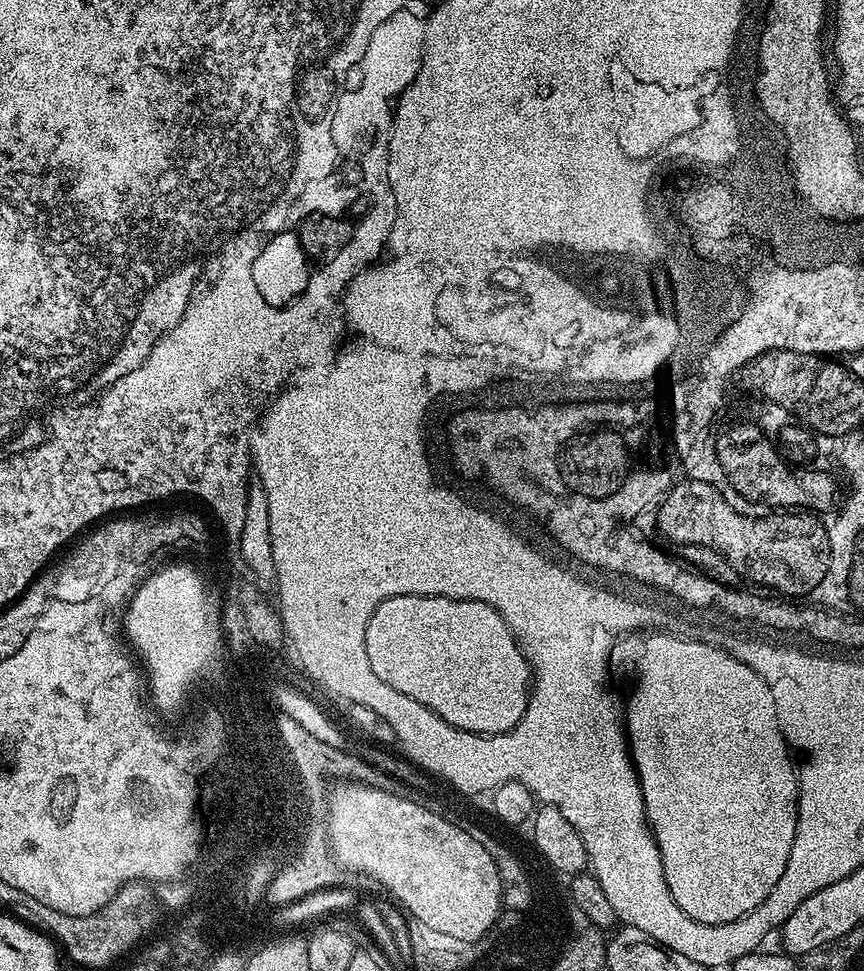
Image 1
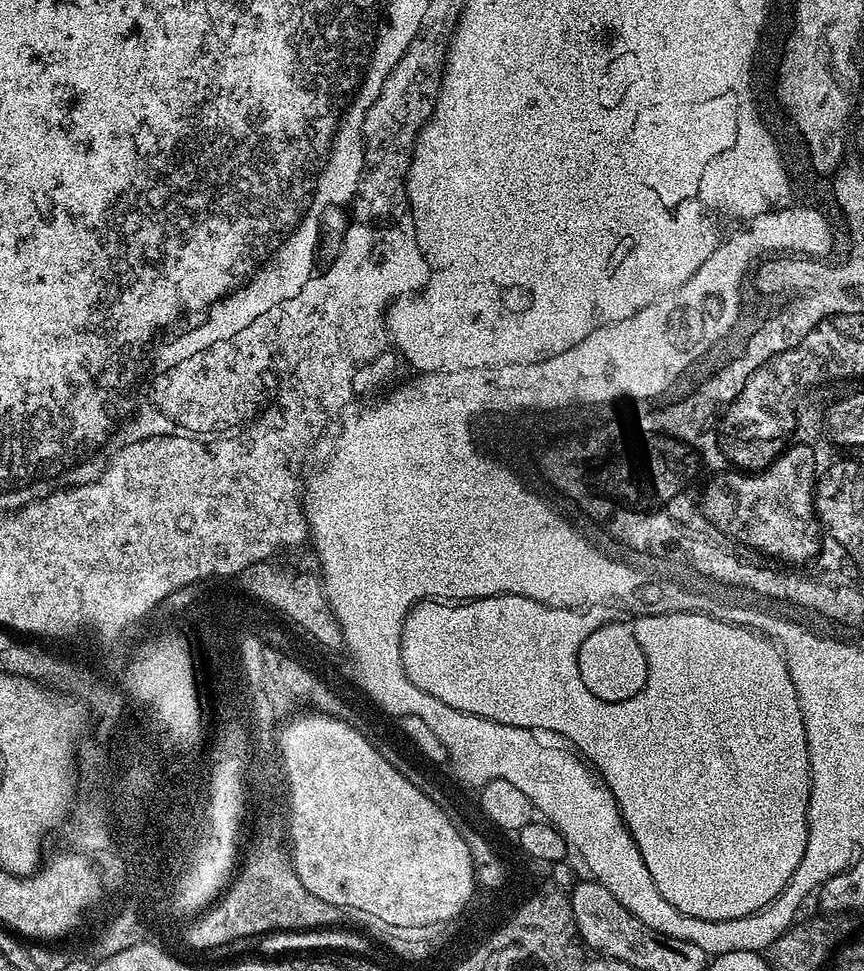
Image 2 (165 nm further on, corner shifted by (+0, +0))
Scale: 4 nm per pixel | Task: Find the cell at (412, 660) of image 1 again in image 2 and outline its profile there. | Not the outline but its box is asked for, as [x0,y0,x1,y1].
[400,596,812,920]

